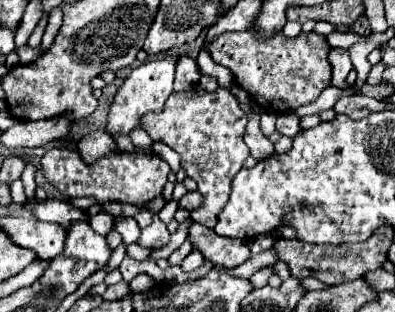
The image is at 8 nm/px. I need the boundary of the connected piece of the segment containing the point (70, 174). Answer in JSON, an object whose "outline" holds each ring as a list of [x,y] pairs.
{"outline":[[[53,147],[41,157],[41,169],[45,179],[59,189],[67,197],[95,197],[97,203],[131,203],[135,207],[143,207],[161,195],[169,165],[157,155],[141,155],[141,153],[111,153],[95,163],[85,163],[79,151],[69,151],[65,147]]]}

